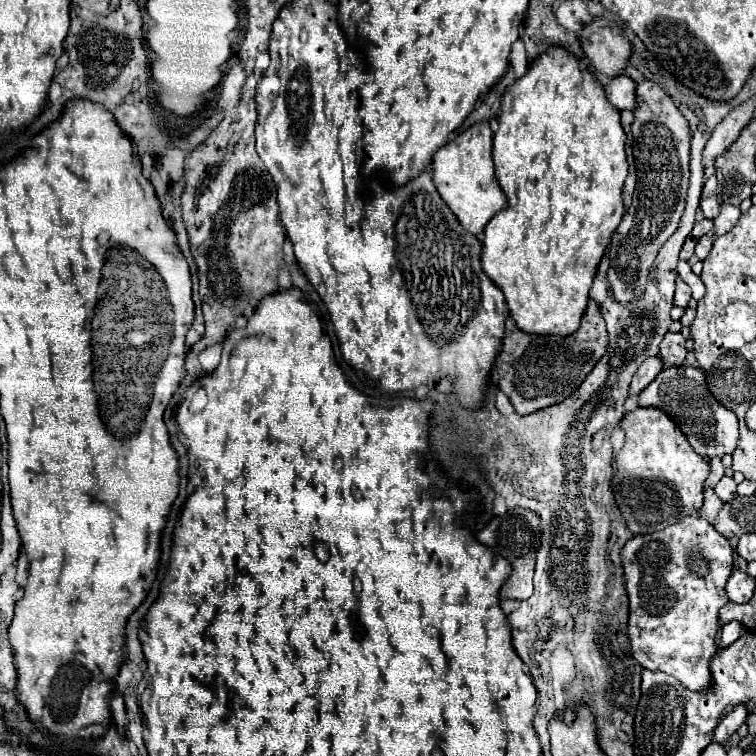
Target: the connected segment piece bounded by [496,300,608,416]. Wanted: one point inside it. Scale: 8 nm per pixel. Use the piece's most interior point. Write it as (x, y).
(535, 372)

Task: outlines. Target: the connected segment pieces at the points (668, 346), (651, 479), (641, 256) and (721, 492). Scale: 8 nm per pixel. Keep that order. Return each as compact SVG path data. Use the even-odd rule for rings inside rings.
M668 332L660 344L660 358L664 360L664 368L670 366L680 366L686 358L686 348L684 348L686 338L680 332Z
M640 406L632 410L622 418L620 428L626 432L626 444L616 454L616 472L612 480L612 490L628 528L634 534L648 534L648 532L664 530L666 526L676 524L684 516L690 516L690 514L696 516L704 502L704 482L710 472L710 460L706 460L704 456L692 450L684 432L660 408Z
M652 80L636 84L632 138L632 154L636 162L638 182L632 204L626 210L620 226L616 228L608 250L608 282L612 294L622 304L636 300L644 292L648 282L648 268L652 266L662 244L678 228L690 180L690 128L670 96Z
M724 476L724 478L714 486L714 490L716 490L716 496L718 496L722 502L730 502L730 500L736 498L736 482L734 482L734 478Z

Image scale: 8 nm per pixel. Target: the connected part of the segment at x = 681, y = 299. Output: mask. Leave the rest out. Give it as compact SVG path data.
M678 278L678 280L676 280L676 296L674 296L674 304L686 308L688 302L690 302L690 298L692 298L692 296L690 296L690 286L688 286L682 278Z

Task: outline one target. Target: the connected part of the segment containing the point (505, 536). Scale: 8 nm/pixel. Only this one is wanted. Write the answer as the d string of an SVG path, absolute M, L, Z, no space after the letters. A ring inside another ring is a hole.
M512 508L500 518L492 518L490 524L476 536L480 544L490 546L494 554L506 558L512 566L512 576L508 578L510 584L504 584L500 590L500 598L510 600L526 600L532 596L532 576L534 576L534 562L536 552L540 546L540 520L526 508ZM514 582L514 584L512 584Z

